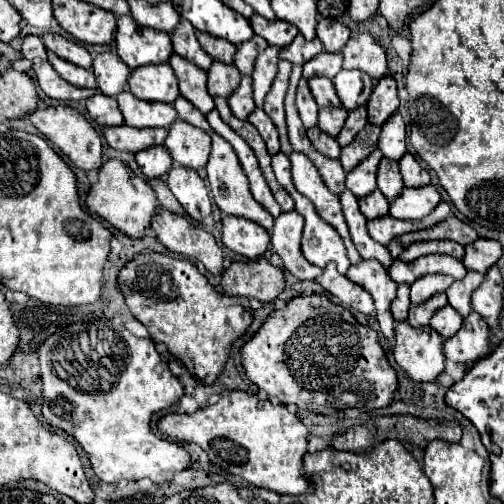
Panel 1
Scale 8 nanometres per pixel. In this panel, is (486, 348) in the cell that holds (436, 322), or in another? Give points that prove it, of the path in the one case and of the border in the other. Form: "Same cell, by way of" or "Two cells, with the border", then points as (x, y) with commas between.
Two cells, with the border (445, 340), (452, 338), (452, 336), (458, 333), (458, 330), (463, 326), (464, 318)

